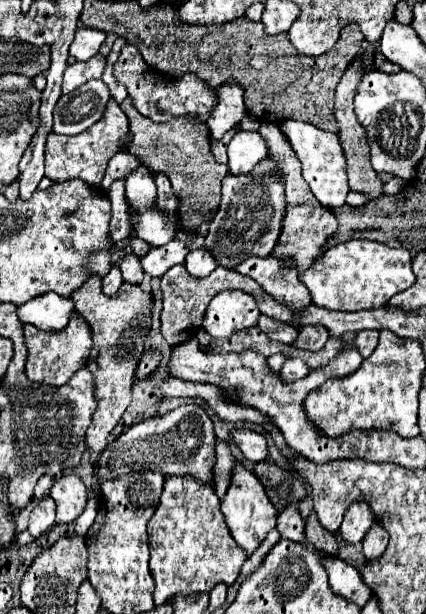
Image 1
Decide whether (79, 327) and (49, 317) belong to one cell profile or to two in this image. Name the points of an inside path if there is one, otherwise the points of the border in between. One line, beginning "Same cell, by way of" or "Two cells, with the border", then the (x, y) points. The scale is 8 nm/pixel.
Two cells, with the border (23, 324), (29, 323), (35, 326), (43, 327), (45, 330), (62, 330), (68, 324), (68, 321), (70, 320), (72, 311), (74, 309)

